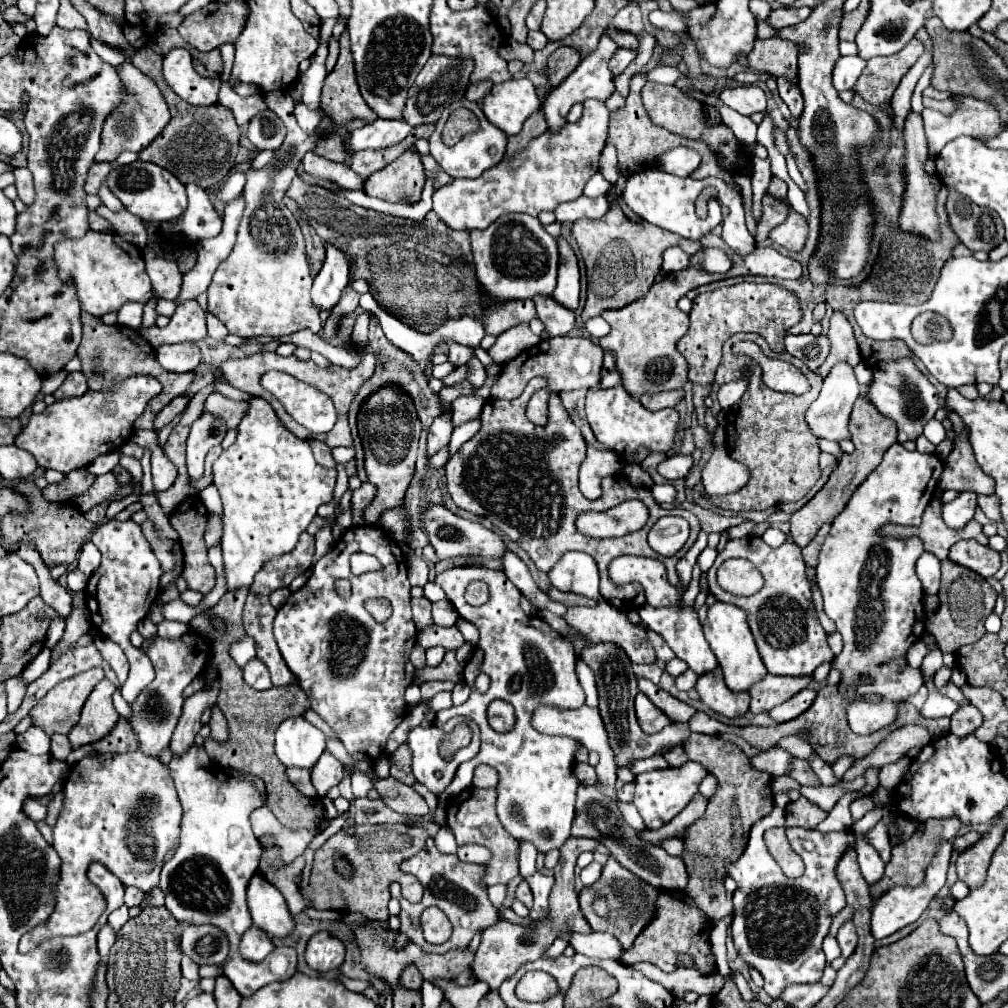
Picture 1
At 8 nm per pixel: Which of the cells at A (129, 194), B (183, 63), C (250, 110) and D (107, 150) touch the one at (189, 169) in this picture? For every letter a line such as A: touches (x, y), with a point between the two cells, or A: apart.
A: touches (163, 168)
B: touches (177, 93)
C: touches (231, 113)
D: touches (163, 97)

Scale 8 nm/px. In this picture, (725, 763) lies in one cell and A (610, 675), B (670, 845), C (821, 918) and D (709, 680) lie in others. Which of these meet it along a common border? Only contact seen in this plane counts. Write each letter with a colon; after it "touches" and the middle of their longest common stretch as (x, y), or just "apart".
A: touches (686, 739)
B: touches (683, 847)
C: touches (747, 840)
D: apart

